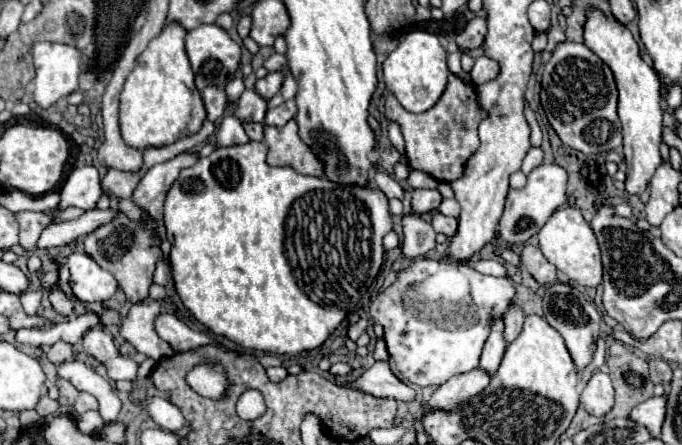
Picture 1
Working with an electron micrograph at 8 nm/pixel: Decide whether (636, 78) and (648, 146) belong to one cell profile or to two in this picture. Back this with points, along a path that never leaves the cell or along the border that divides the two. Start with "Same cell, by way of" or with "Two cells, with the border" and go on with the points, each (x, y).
Same cell, by way of (645, 111)

